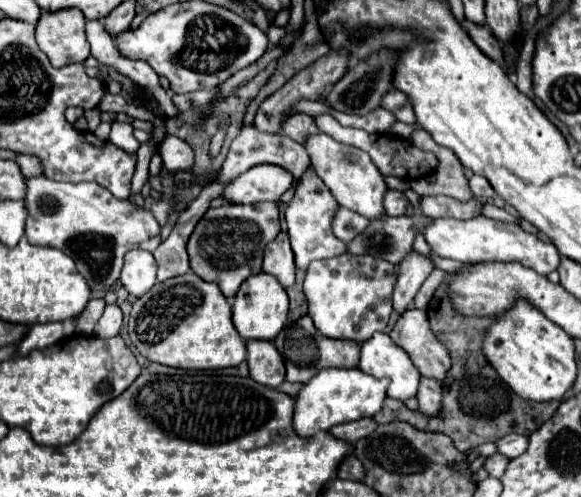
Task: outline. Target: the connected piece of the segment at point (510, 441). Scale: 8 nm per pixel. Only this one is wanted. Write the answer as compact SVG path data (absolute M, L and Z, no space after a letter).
M504 436L502 440L496 440L498 452L508 456L508 458L516 458L522 452L526 452L528 448L528 438L526 436Z

